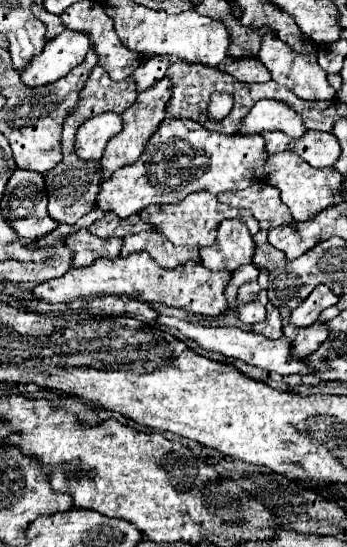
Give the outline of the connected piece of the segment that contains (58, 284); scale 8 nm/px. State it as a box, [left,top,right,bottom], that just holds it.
[32,252,232,316]

